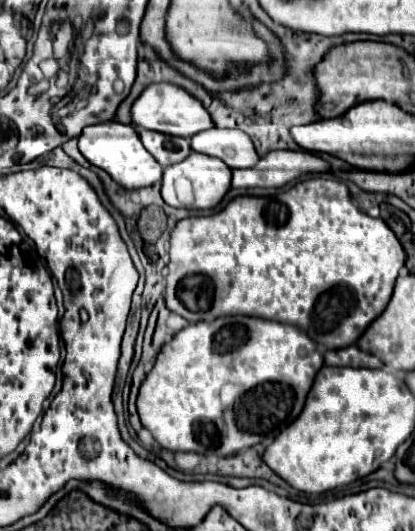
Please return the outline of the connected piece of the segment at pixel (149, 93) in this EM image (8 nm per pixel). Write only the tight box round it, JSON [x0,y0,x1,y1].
[131,83,213,139]

